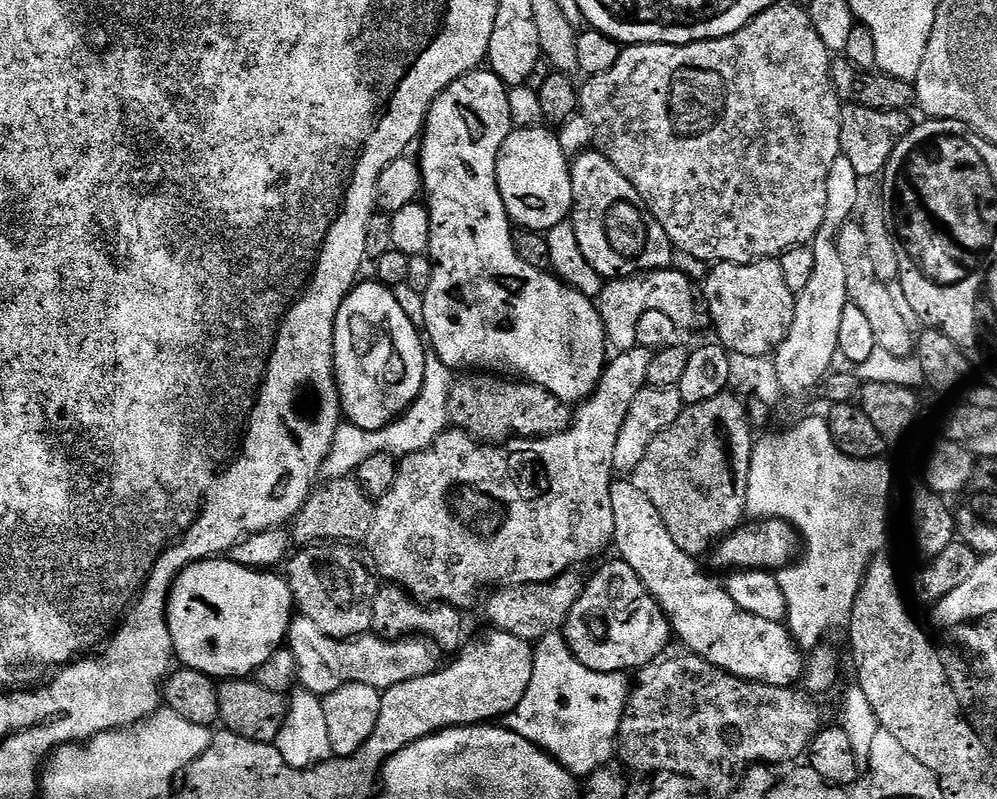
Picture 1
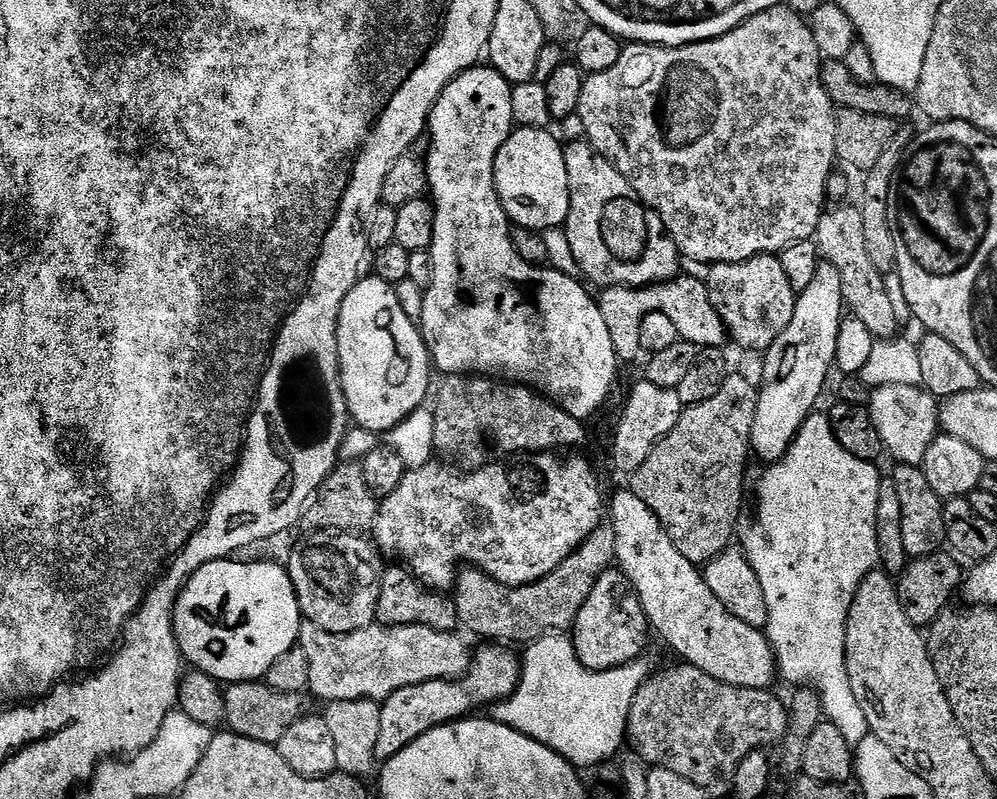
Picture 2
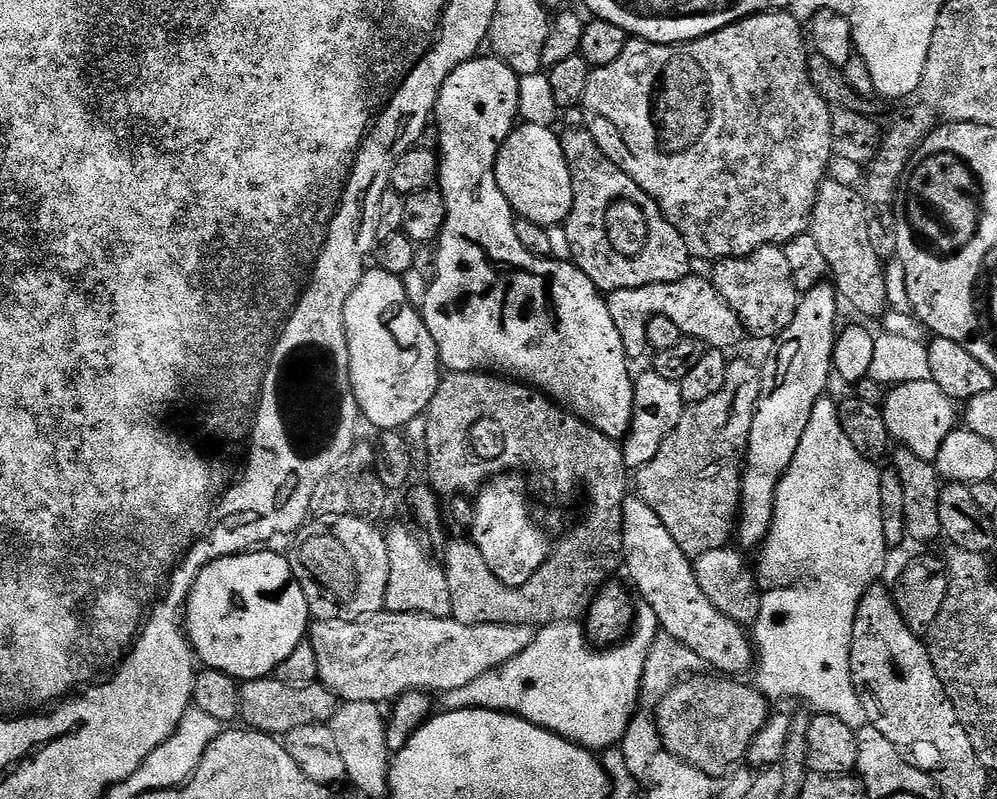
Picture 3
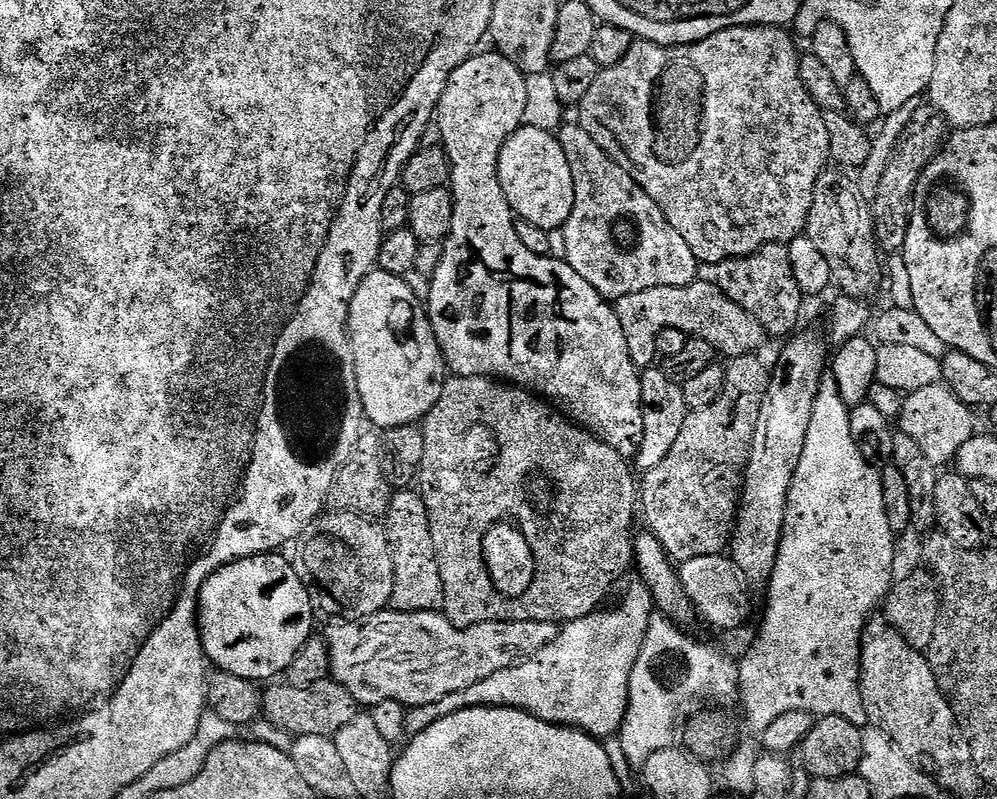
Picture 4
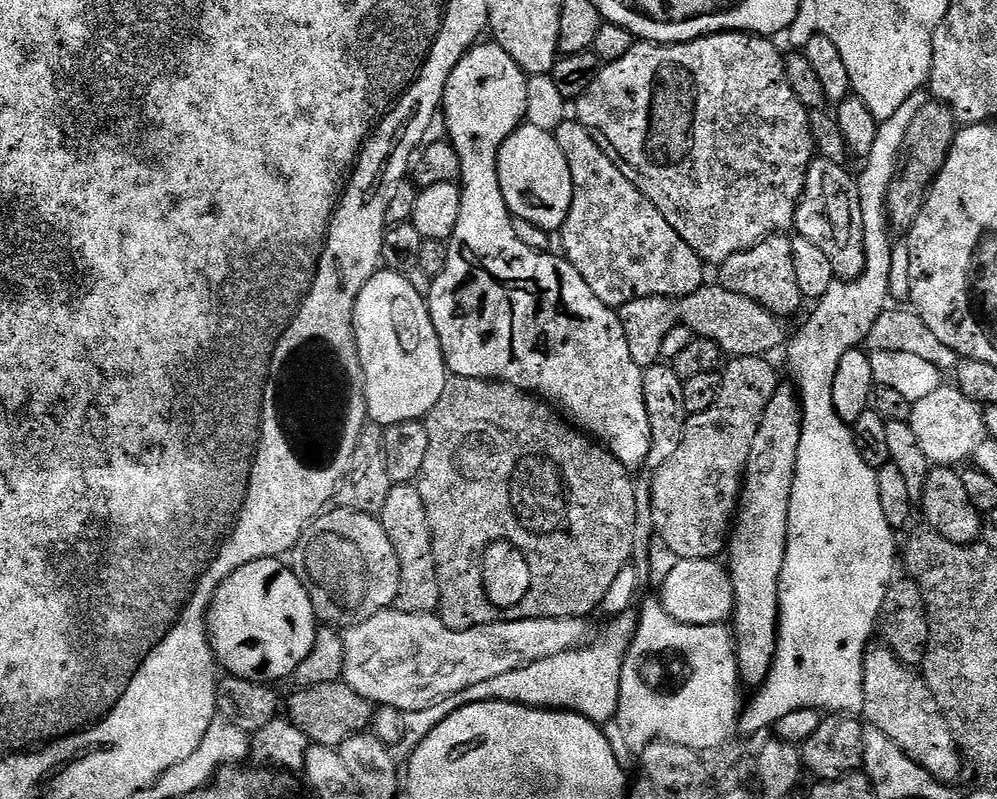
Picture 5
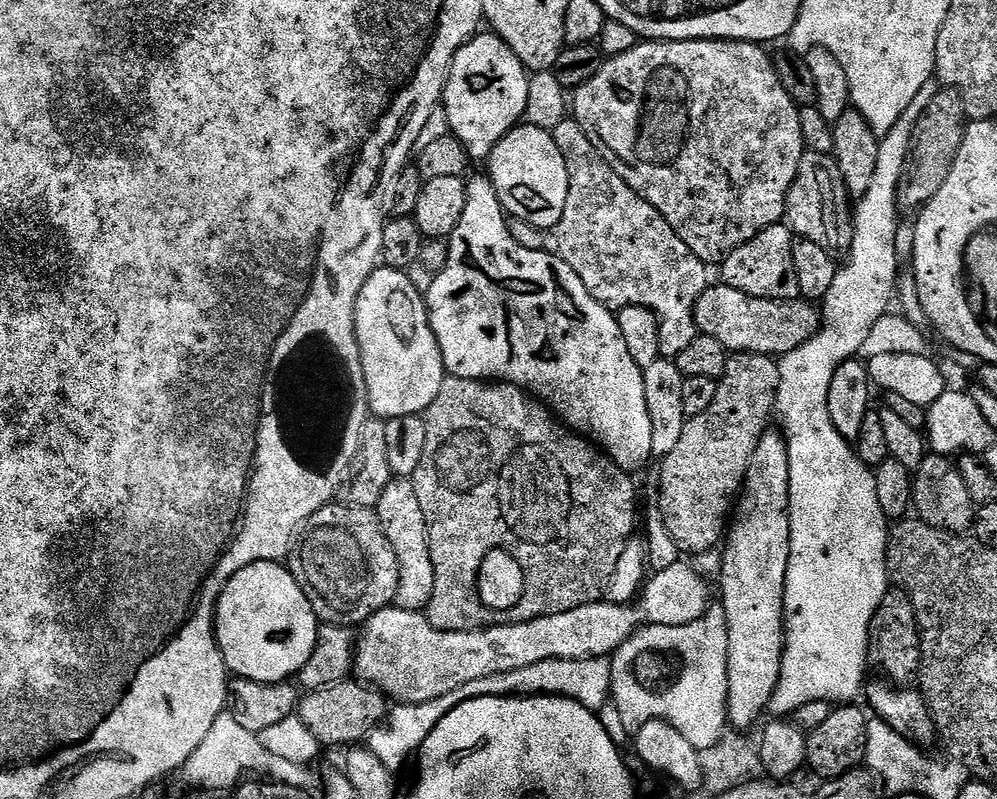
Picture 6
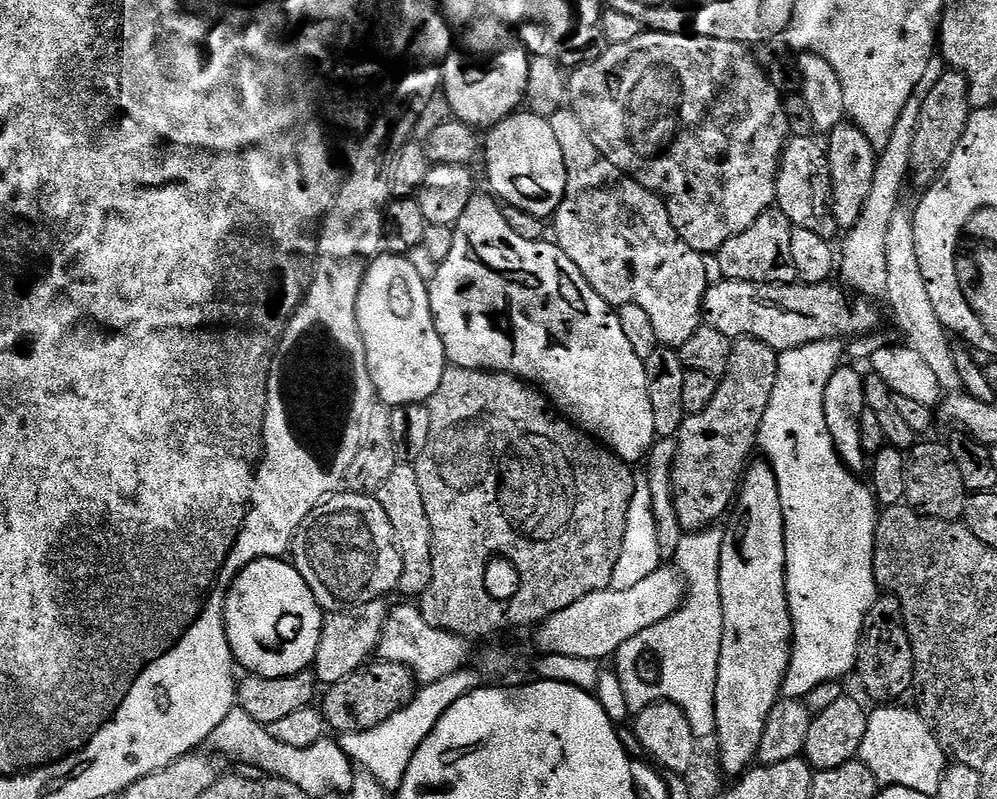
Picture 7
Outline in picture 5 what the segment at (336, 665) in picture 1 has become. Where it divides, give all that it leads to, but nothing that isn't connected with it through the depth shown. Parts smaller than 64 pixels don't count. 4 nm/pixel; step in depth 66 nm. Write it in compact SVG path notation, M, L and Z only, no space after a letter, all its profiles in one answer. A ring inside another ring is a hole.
M379 612L374 614L374 618L366 618L366 622L349 624L343 629L343 683L348 684L350 690L358 690L358 694L374 706L389 704L400 714L418 711L458 693L458 690L498 678L498 674L510 674L510 670L518 670L535 660L567 652L569 648L579 645L583 641L580 639L588 632L589 621L574 616L529 616L519 619L501 618L477 628L455 632L440 621L439 615L430 612Z

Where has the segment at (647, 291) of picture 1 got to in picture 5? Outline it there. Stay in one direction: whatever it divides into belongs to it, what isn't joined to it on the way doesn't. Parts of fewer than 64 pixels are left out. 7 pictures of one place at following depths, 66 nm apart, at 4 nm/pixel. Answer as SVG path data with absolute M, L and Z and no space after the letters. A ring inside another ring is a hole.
M702 286L689 296L673 298L670 296L651 296L626 302L618 309L626 343L630 346L630 358L642 370L654 366L661 359L662 338L670 330L678 327L689 328L693 337L709 340L720 347L721 353L729 357L763 356L767 357L776 347L783 345L785 321L772 315L770 310L758 306L742 294L734 294L719 286Z

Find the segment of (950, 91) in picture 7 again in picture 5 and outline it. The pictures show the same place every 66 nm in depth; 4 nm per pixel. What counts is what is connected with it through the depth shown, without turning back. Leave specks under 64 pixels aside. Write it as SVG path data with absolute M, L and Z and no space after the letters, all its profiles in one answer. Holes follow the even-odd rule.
M930 100L912 119L902 143L900 158L896 163L896 174L887 194L889 227L898 234L911 231L931 183L942 170L956 140L958 121L946 104Z

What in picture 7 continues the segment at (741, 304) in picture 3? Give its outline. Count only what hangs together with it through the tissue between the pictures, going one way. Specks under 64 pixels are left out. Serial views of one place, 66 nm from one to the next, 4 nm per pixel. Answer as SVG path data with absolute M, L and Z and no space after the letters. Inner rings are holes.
M778 210L765 214L741 236L734 236L724 245L718 259L728 280L741 280L743 284L761 286L791 286L797 283L796 267L790 254L794 225Z

